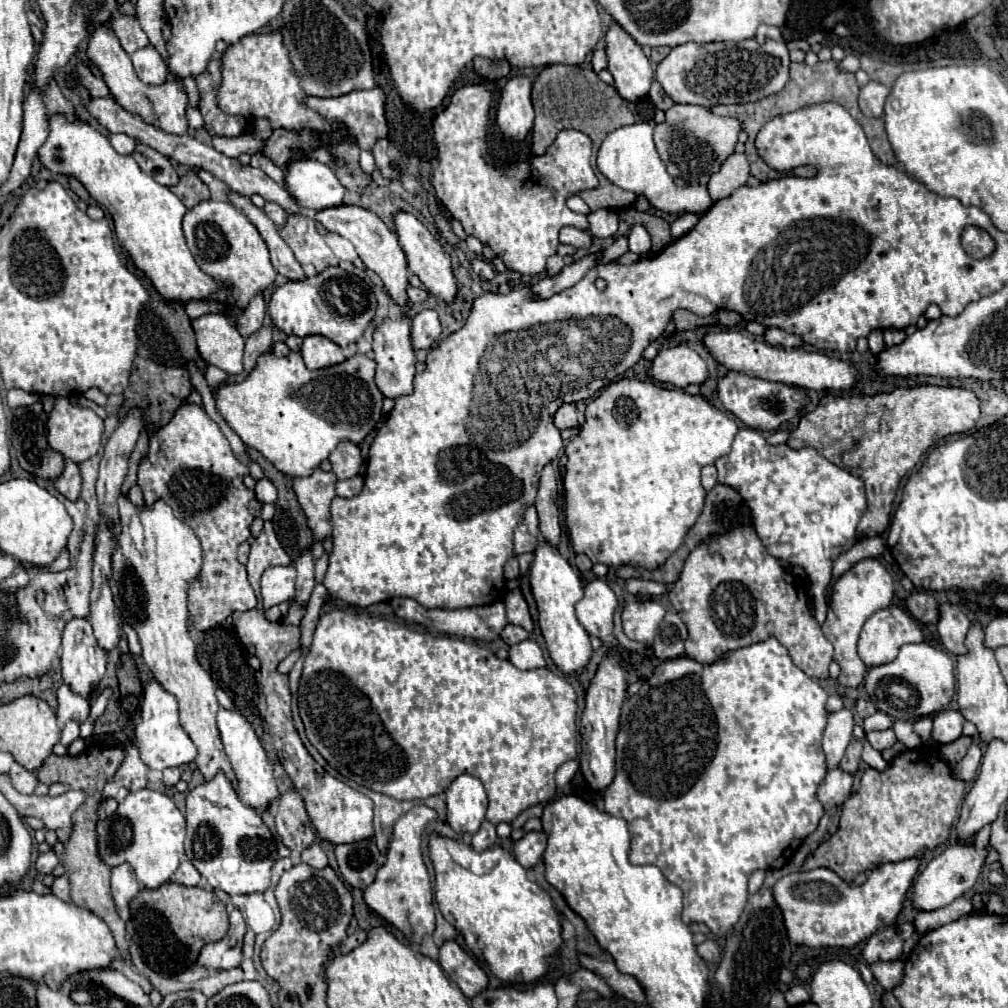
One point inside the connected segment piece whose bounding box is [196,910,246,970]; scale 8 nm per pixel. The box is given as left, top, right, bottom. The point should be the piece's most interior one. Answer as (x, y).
(225, 954)

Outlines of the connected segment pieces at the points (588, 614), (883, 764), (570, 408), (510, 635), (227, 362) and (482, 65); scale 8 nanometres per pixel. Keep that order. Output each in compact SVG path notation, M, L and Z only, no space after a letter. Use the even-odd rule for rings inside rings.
M592 580L584 588L584 598L576 604L576 616L590 636L600 638L604 644L618 646L612 622L616 606L618 598L612 588L602 580Z
M868 742L864 744L864 752L862 752L862 760L866 762L866 764L870 764L874 770L880 770L880 772L884 772L886 768L888 768L888 762L880 756L880 752L878 750L874 750Z
M562 404L562 406L558 408L558 412L554 414L554 424L556 424L560 430L576 428L576 426L578 426L576 406L574 406L574 404Z
M508 624L504 630L502 630L502 634L500 634L500 638L508 644L508 646L512 646L512 644L518 644L518 642L522 642L522 640L526 640L530 634L524 630L524 628L520 628L520 626L514 626L514 624Z
M206 314L192 322L200 356L228 374L242 372L244 338L222 314Z
M474 58L474 68L478 74L490 80L498 80L510 74L510 64L506 60L492 60L492 58Z

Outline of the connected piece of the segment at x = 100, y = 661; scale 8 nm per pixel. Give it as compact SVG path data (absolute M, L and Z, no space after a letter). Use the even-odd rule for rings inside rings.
M72 618L62 634L62 676L70 690L82 698L88 698L100 684L106 670L106 652L98 648L92 626L88 620Z

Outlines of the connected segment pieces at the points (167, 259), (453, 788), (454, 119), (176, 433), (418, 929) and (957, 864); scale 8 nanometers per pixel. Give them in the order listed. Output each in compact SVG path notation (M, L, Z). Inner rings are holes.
M64 116L50 118L50 136L38 152L42 164L66 176L76 176L90 196L112 214L114 230L122 246L132 256L132 262L166 298L186 304L190 298L206 298L220 288L208 274L204 274L184 240L182 218L186 206L166 188L154 182L132 156L118 154L108 136L88 122L68 122Z
M460 774L446 790L448 824L454 832L474 834L484 820L486 806L488 798L484 786L470 774Z
M462 86L454 92L450 98L450 104L446 110L434 120L433 138L438 149L439 164L432 172L432 186L436 196L442 200L442 204L450 210L452 218L460 220L468 236L478 238L482 244L488 244L506 264L508 270L536 276L546 270L546 260L554 254L558 254L558 232L564 226L574 226L586 230L588 218L584 214L576 214L568 210L566 200L574 194L580 194L584 190L592 190L598 186L598 178L590 166L590 138L578 130L562 130L558 132L556 140L550 144L546 154L514 154L506 164L502 158L498 158L498 164L490 164L486 156L490 154L488 148L488 114L490 114L492 96L484 86Z
M182 404L166 428L150 438L148 456L140 462L138 484L144 490L146 504L162 498L172 506L198 536L204 552L202 574L190 586L188 630L210 630L236 610L256 606L256 596L246 578L246 568L236 560L238 546L250 538L248 504L254 490L244 486L248 466L240 464L222 434L220 426L196 404Z
M416 806L394 824L394 834L386 854L386 864L378 870L376 880L364 890L368 910L382 916L388 924L400 930L408 942L420 944L422 936L434 932L434 896L430 876L420 854L420 834L426 822L434 820L436 812L426 806Z
M954 844L948 846L940 856L936 856L916 878L912 888L912 906L918 912L934 912L948 906L954 898L966 894L976 884L980 870L984 866L986 850L976 850L974 844Z

